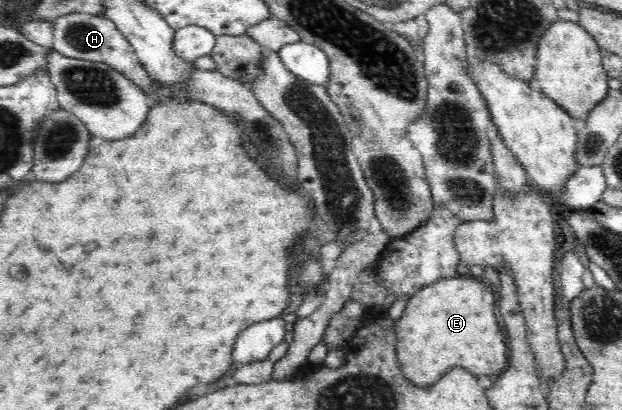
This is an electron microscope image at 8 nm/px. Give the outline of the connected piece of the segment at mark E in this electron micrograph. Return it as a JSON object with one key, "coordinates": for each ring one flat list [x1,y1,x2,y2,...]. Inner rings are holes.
{"coordinates":[[456,275,426,285,415,292,408,301,406,311,396,320,397,359,408,380,418,386,430,386,442,378,452,366,464,366,478,375,500,374,507,368,509,357,507,335,496,317,496,290,485,280,472,276]]}

